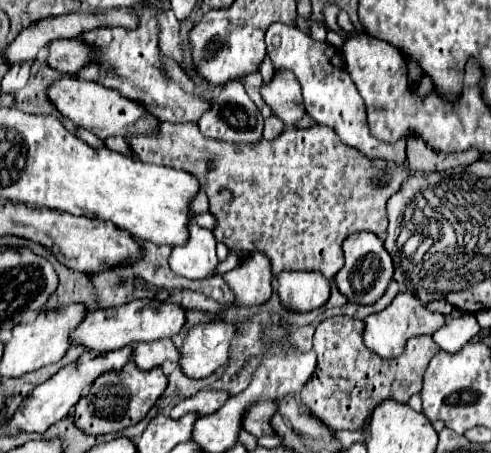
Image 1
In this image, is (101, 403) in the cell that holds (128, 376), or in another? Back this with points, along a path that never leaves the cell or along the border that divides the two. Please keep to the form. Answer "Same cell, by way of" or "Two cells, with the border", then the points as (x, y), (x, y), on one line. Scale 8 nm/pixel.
Same cell, by way of (124, 400)

